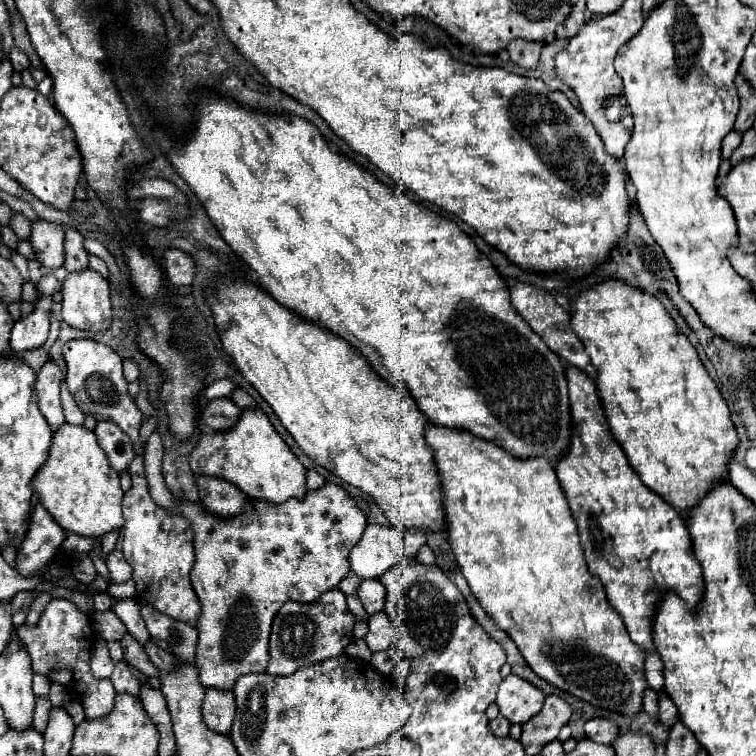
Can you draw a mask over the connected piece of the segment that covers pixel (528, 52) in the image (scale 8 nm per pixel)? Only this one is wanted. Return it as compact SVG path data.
M511 40L511 44L507 46L507 52L511 56L511 60L523 68L535 68L539 62L539 54L541 54L541 46L539 42L529 42L529 40Z

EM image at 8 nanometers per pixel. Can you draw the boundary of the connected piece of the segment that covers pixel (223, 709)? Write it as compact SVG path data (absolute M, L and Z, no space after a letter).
M207 688L203 700L203 720L207 726L219 734L229 734L235 718L235 696L231 690Z

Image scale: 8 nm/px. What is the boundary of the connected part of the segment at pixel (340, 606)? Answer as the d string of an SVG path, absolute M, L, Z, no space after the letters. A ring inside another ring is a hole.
M337 588L321 594L315 602L285 602L273 620L267 672L287 676L301 666L343 654L343 648L353 640L353 626L355 616L347 608L345 594Z

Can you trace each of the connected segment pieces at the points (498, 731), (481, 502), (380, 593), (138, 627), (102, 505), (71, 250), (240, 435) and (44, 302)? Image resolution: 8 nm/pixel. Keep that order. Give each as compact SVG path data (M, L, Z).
M497 716L495 720L491 720L489 726L491 726L491 730L493 730L495 736L507 736L509 728L511 728L511 722L507 718L503 718L503 716Z
M427 422L425 426L425 440L427 446L433 450L433 458L435 458L435 466L437 466L437 474L441 480L441 492L443 492L443 510L445 510L445 526L447 526L447 536L449 536L449 544L453 550L453 556L461 568L461 574L465 576L465 580L469 582L469 588L473 592L473 596L479 600L479 604L483 606L483 610L497 622L497 626L501 630L505 630L513 642L517 644L517 648L521 650L523 658L527 660L527 664L531 666L531 670L545 678L547 682L551 682L553 686L571 692L573 696L591 702L593 706L601 706L601 708L609 708L609 710L617 710L623 712L627 716L635 714L637 710L641 710L641 700L643 700L643 690L647 688L647 680L643 674L643 660L645 660L645 652L629 638L629 632L623 624L623 618L619 616L619 612L607 602L605 592L601 582L589 574L585 558L583 558L583 550L579 544L579 534L577 534L577 524L569 512L565 494L559 486L559 480L555 476L553 466L549 464L547 458L541 456L529 456L529 458L517 458L511 452L507 452L505 448L501 448L499 444L491 442L491 440L483 440L471 432L463 432L459 428L447 428L447 426L437 426L433 422Z
M377 578L361 580L361 586L357 588L357 596L369 616L385 608L385 586Z
M133 598L125 600L111 600L111 610L121 618L121 622L127 626L127 632L139 640L139 644L145 644L149 640L149 632L145 628L145 622L139 614L139 606Z
M69 422L59 426L49 446L49 458L33 476L31 488L39 494L39 502L63 530L95 538L123 526L123 490L119 474L107 464L105 452L99 448L95 434L85 426Z
M67 226L65 230L65 269L67 272L77 272L87 268L89 252L83 246L83 236L79 230Z
M245 408L239 416L239 422L225 432L201 434L197 446L189 456L193 474L219 476L237 484L247 496L271 500L281 504L289 498L303 498L307 492L305 486L305 466L291 452L285 440L277 434L267 414L261 408Z
M52 296L39 298L35 310L29 316L19 318L15 322L13 332L11 332L11 348L15 352L39 348L45 344L49 336L49 324L51 324L49 312L51 312L52 303Z

